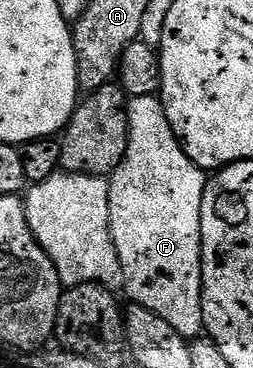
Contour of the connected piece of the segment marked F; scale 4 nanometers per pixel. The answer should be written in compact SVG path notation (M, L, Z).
M141 96L128 101L129 144L125 160L110 175L111 235L123 269L123 286L130 301L149 308L165 324L177 328L185 339L194 340L204 333L203 269L201 268L201 200L205 196L208 175L183 150L179 137L165 116L158 97Z

